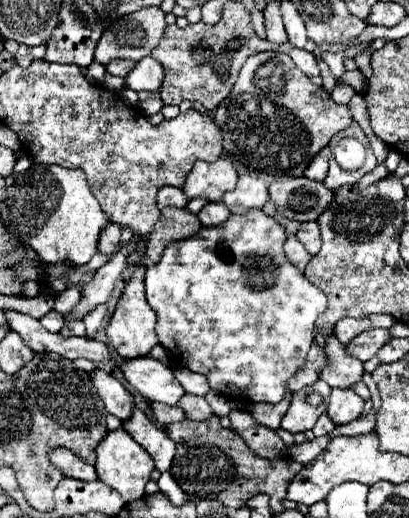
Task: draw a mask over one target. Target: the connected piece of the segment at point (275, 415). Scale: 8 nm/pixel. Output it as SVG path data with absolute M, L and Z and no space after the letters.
M290 395L284 397L284 399L282 399L280 403L276 403L276 405L256 403L256 405L252 405L250 415L256 419L256 423L266 425L266 427L270 427L270 429L278 429L284 413L288 411L288 405L290 405Z

